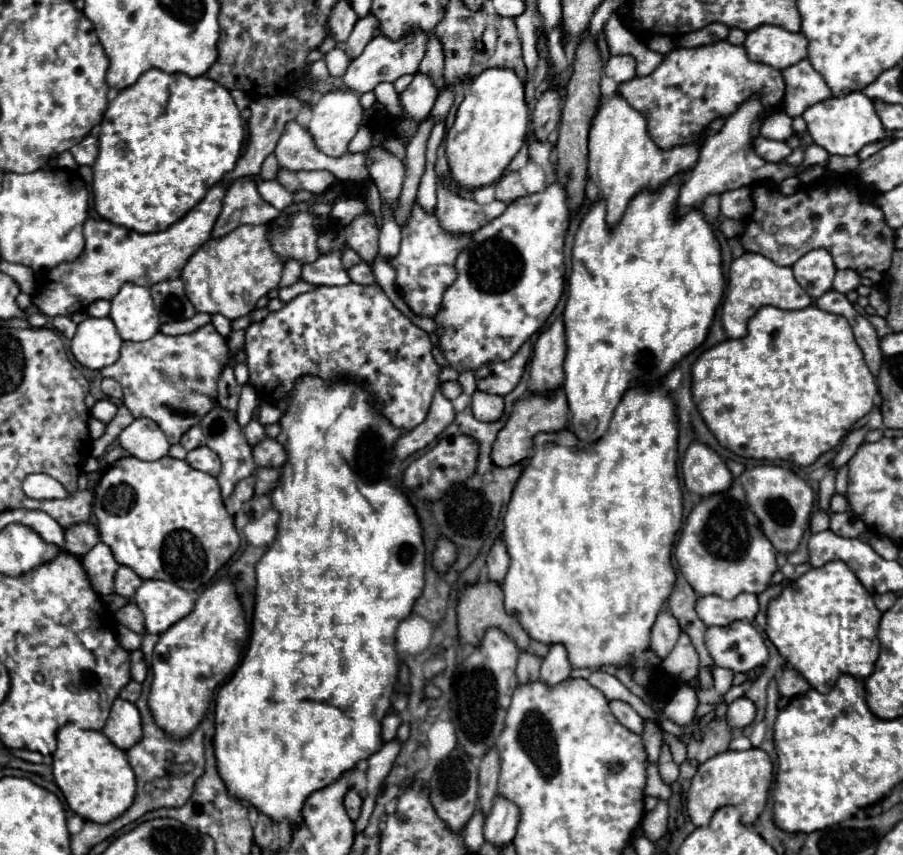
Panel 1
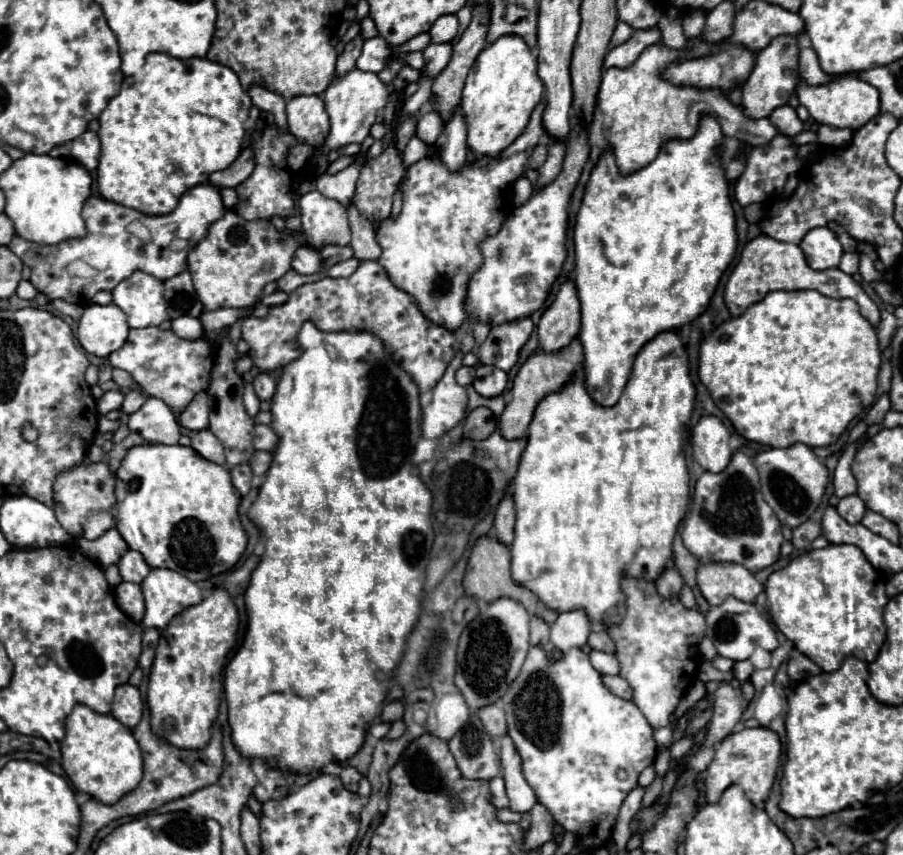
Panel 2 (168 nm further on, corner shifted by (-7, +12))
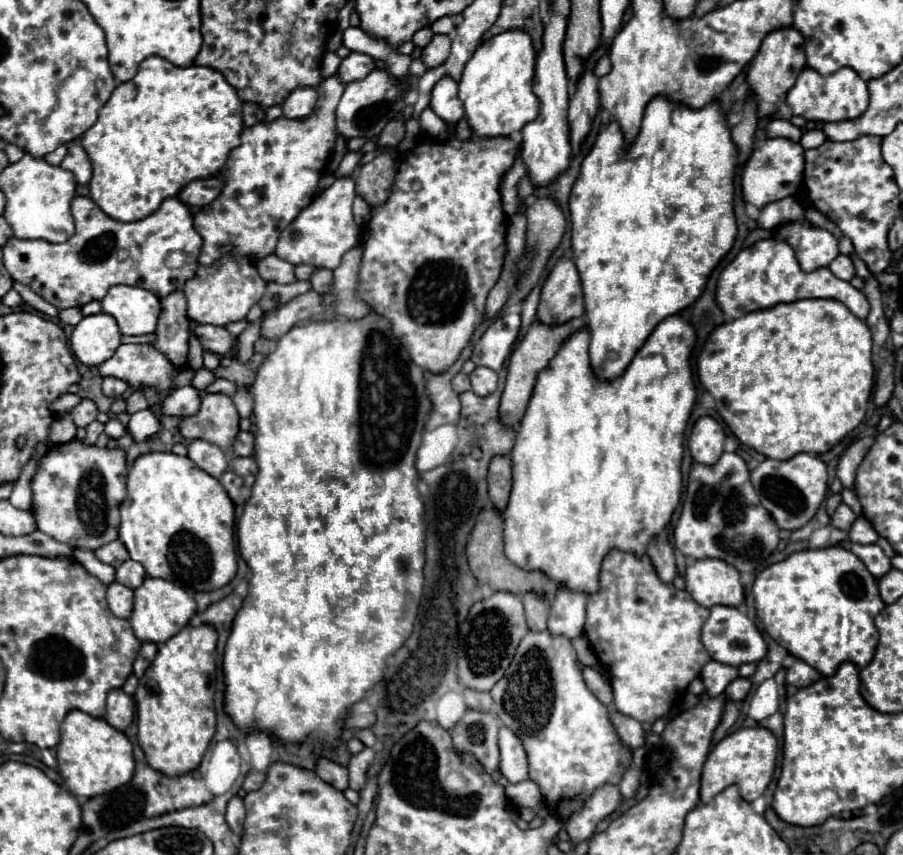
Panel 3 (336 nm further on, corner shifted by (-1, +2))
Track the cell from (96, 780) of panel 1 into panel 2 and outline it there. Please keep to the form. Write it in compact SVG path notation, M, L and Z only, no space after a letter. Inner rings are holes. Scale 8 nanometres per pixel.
M76 704L66 718L66 738L62 742L62 768L78 792L86 792L102 804L116 804L142 780L142 752L132 730L112 716L96 714L84 704Z

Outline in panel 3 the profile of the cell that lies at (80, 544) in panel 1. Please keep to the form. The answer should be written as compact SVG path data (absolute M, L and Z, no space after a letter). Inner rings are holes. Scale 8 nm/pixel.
M78 438L54 446L40 458L32 478L32 514L36 518L38 530L70 546L72 550L80 548L94 552L96 548L116 540L120 526L120 504L126 498L126 474L126 452L120 448L98 448L96 444L86 444Z

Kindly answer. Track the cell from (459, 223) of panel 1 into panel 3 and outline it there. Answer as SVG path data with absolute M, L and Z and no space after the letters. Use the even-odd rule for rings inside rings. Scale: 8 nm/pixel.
M444 76L432 90L430 108L448 124L458 124L464 116L464 104L458 98L458 82L452 76Z

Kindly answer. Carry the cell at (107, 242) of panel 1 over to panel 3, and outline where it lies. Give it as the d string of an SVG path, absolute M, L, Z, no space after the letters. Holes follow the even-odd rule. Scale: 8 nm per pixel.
M74 196L70 210L76 230L66 242L52 244L12 236L2 248L8 274L58 310L82 308L92 300L102 300L110 286L118 284L140 286L158 298L166 298L170 292L182 290L184 282L196 272L200 236L194 230L192 212L178 198L166 198L154 214L136 222L118 222L106 216L88 196ZM174 250L186 254L186 264L178 270L164 264L166 256Z

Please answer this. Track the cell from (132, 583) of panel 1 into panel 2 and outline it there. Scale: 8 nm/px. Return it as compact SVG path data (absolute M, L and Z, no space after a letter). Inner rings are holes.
M128 550L122 560L118 562L118 570L120 570L120 576L122 580L126 582L134 582L134 584L140 584L148 572L150 572L150 566L144 562L142 554L140 552L134 552L134 550Z

